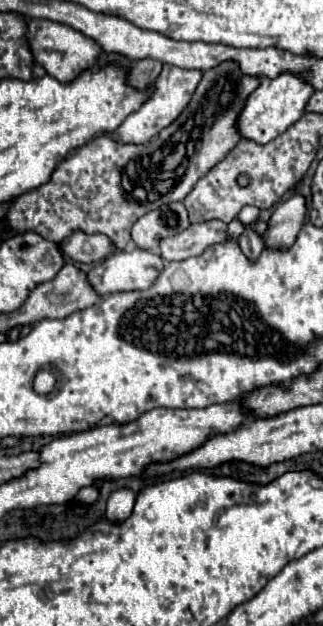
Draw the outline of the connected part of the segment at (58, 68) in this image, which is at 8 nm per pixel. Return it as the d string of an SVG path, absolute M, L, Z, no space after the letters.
M33 18L29 20L29 32L27 32L31 50L35 54L37 64L41 64L49 76L57 78L59 82L71 82L75 80L81 72L91 70L97 64L97 58L101 54L99 44L81 34L79 30L67 26L67 24L59 24L53 20L45 20L45 18Z

